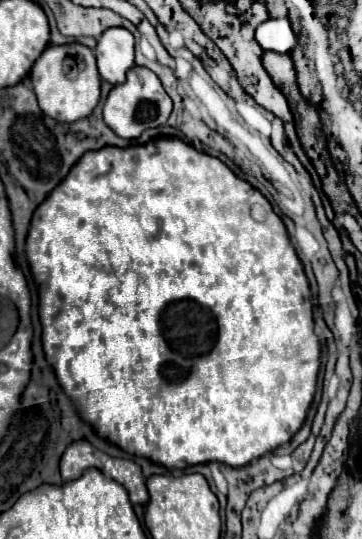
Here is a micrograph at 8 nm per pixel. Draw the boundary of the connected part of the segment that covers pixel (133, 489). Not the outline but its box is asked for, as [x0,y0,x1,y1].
[105,458,149,504]

